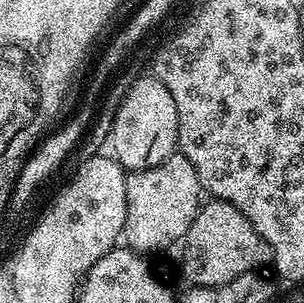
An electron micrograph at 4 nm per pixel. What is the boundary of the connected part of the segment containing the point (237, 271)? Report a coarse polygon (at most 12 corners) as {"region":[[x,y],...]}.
{"region":[[208,200],[188,229],[184,278],[221,286],[268,246],[234,204]]}

